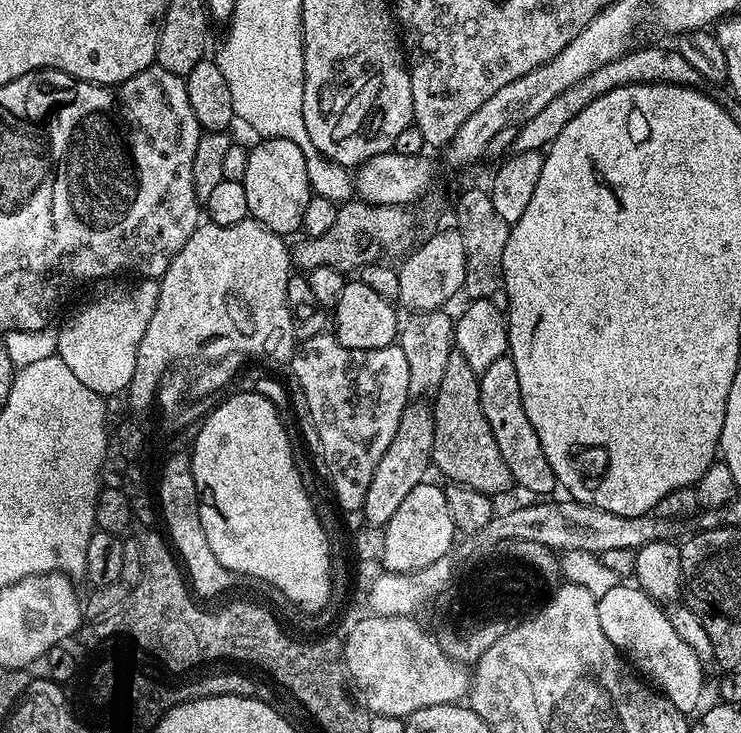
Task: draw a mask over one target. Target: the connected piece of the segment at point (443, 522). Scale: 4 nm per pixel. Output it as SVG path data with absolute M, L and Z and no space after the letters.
M431 482L414 486L414 490L410 490L408 497L402 501L402 506L398 506L394 518L390 518L390 522L383 525L382 531L385 536L382 564L385 564L383 567L389 572L421 571L438 558L451 553L458 540L458 529L454 526L454 518L450 518L450 506L444 489L439 483L436 485Z

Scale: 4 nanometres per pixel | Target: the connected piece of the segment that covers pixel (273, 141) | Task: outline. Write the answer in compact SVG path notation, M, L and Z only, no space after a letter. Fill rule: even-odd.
M264 138L259 141L260 145L249 151L246 162L246 174L243 181L246 186L246 206L249 217L257 220L262 226L266 226L271 232L276 232L282 237L291 237L291 232L301 231L300 223L302 214L306 214L306 202L312 197L312 187L306 174L306 158L302 158L302 150L294 146L286 138Z

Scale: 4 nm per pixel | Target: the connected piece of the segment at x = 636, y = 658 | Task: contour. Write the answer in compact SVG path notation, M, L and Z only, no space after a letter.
M620 582L597 599L602 634L610 638L612 645L645 681L651 682L665 698L674 702L679 712L692 714L704 696L706 665L678 635L678 630L670 626L667 611L641 588L629 584Z

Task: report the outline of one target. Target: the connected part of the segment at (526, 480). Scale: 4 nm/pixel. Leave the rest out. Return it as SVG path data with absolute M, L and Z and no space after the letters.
M505 354L492 363L485 372L479 373L480 401L482 414L486 414L486 422L490 422L490 430L494 430L494 442L498 442L498 450L510 470L515 487L525 488L533 492L533 497L548 498L552 491L557 491L554 466L546 459L542 450L542 442L538 442L538 434L534 434L534 426L530 426L530 418L526 418L526 406L522 406L522 390L518 390L518 370L514 370L511 356Z

